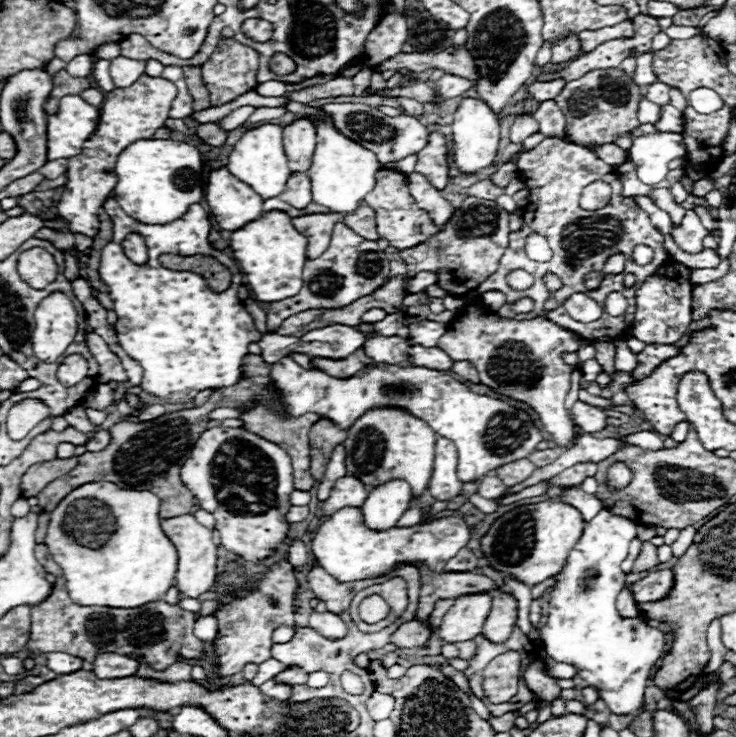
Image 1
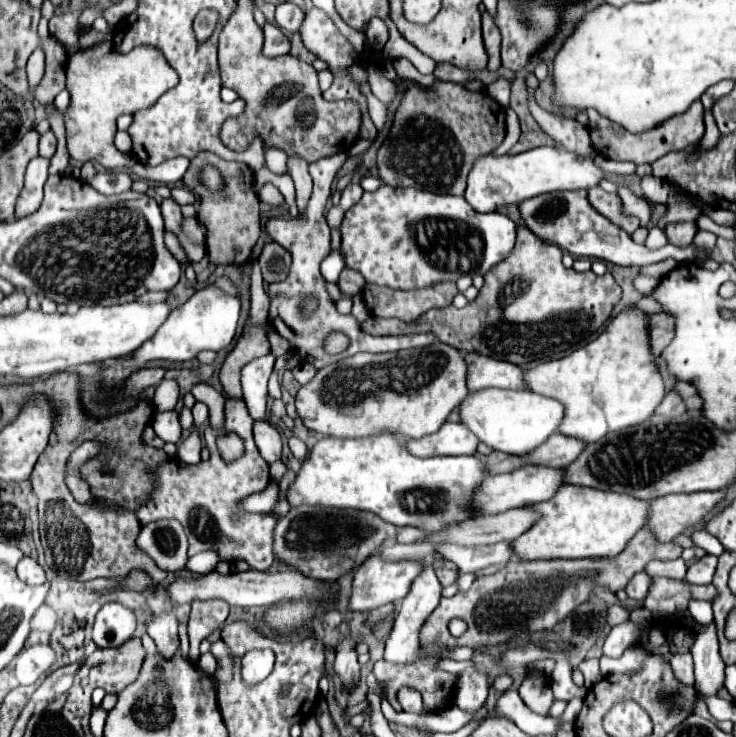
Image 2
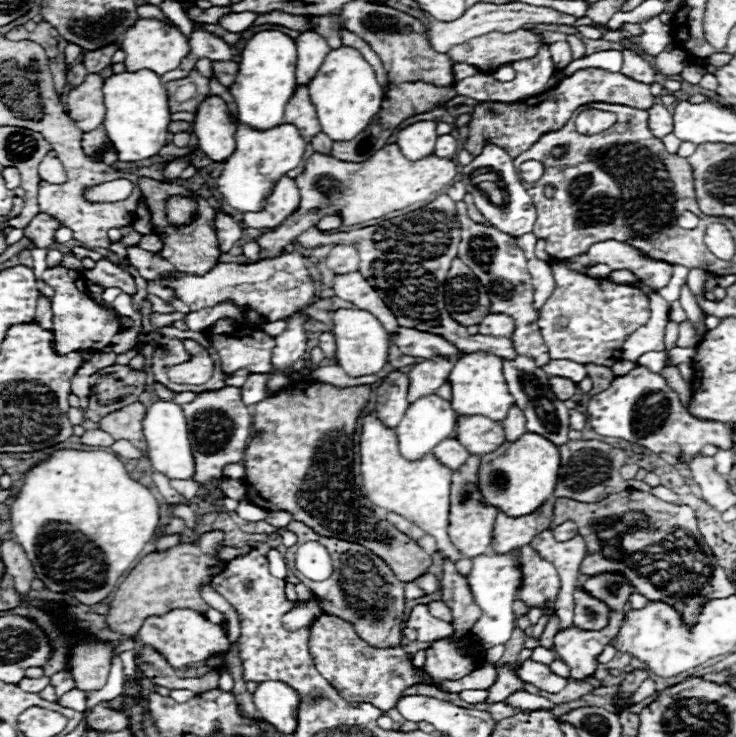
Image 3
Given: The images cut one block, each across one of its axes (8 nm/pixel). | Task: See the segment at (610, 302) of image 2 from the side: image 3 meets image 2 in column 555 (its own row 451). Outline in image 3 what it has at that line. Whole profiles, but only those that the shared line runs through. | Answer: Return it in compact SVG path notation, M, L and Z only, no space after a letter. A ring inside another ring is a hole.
M294 382L292 386L280 390L276 396L262 400L256 404L256 414L252 422L252 440L244 452L244 486L246 486L246 500L264 508L264 510L284 510L290 512L294 520L304 522L316 534L328 538L340 538L356 544L370 542L372 552L376 552L402 582L416 582L424 576L432 566L432 556L426 554L416 540L408 538L406 534L398 532L388 518L386 510L372 504L356 486L354 482L354 432L356 420L360 418L362 410L370 402L370 386L350 386L338 388L332 384L320 382Z

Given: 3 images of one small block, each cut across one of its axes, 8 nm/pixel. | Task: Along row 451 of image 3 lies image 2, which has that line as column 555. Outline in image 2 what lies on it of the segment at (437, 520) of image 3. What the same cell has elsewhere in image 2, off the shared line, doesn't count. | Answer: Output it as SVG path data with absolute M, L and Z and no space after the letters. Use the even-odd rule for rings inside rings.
M636 306L622 310L616 318L610 320L606 330L596 340L574 350L568 356L542 361L532 370L526 370L526 384L532 392L556 398L566 406L566 418L560 426L560 432L566 436L582 438L586 442L596 442L598 438L604 438L608 432L624 430L628 426L636 426L638 422L644 422L654 414L654 410L662 404L666 396L664 378L658 372L656 356L652 354L652 348L650 348L648 314L638 310Z

